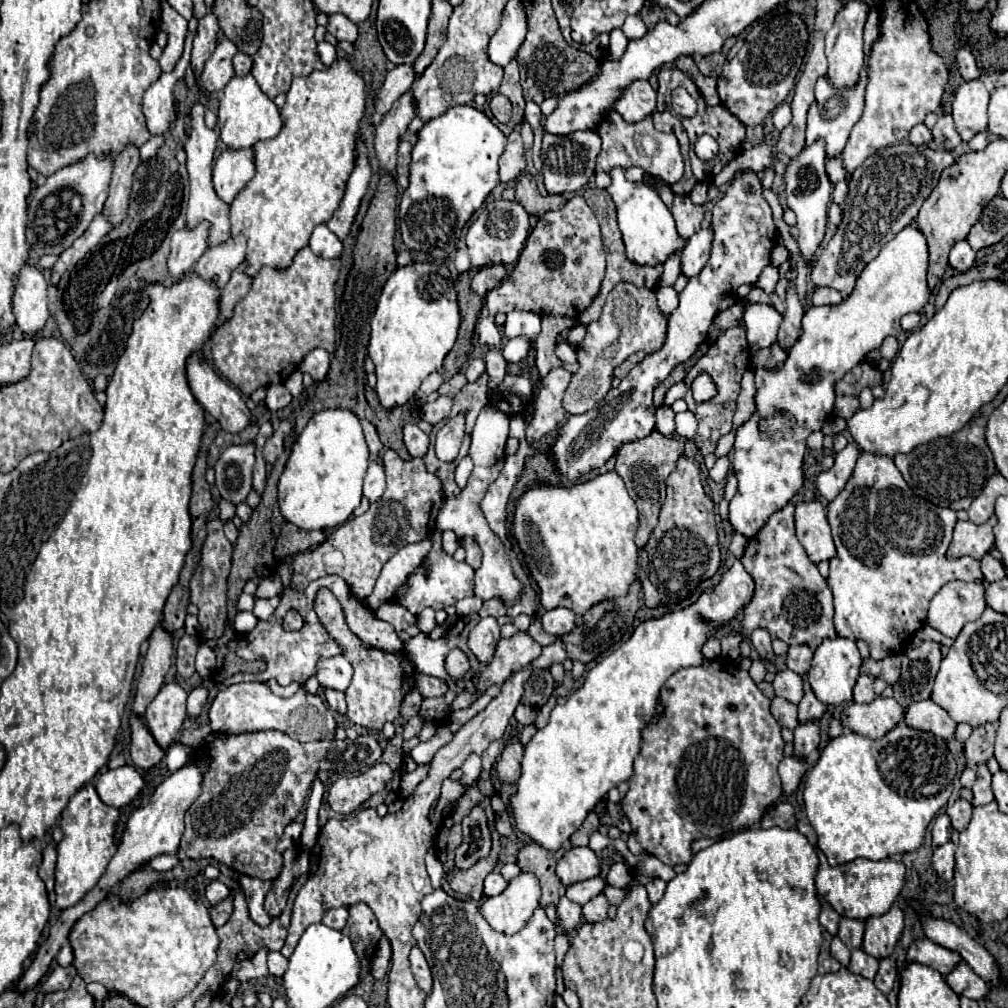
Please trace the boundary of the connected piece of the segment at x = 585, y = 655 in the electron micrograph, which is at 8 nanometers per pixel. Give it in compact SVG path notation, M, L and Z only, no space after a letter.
M635 580L627 592L627 596L623 598L615 598L615 600L605 600L605 602L599 602L595 604L583 618L583 624L575 630L571 630L569 634L561 636L565 646L567 646L567 656L575 662L593 662L609 652L613 652L615 648L619 648L619 644L623 642L625 634L631 630L633 626L633 618L635 618L635 612L639 608L639 592L641 592L641 582Z

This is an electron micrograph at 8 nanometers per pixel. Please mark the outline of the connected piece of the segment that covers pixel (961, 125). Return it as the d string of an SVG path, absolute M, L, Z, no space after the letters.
M979 78L963 82L955 92L953 120L963 142L969 142L977 132L987 128L987 104L989 92Z

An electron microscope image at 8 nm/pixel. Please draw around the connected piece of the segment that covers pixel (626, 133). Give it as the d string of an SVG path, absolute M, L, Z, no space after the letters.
M611 110L597 126L597 134L603 140L603 148L601 148L601 154L597 156L595 172L605 172L615 166L623 166L623 168L639 166L667 184L675 184L677 180L681 180L683 158L679 152L679 142L673 134L655 130L651 116L645 116L643 120L629 124L627 120L623 120L623 116L617 110Z

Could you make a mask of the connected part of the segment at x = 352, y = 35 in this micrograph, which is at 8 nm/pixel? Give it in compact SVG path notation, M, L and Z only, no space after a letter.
M333 14L333 16L327 16L327 18L329 18L327 30L329 30L337 40L349 40L349 42L355 42L355 40L357 40L357 26L355 26L347 16Z

